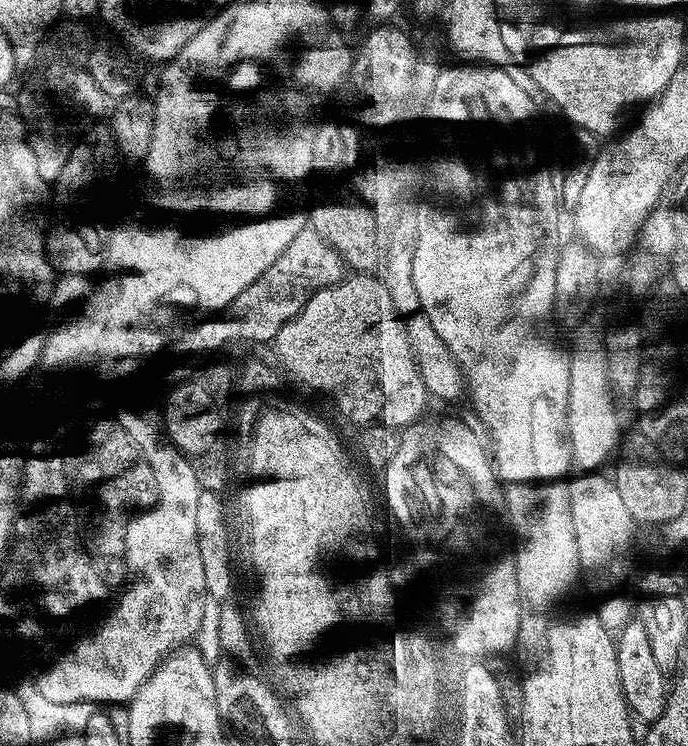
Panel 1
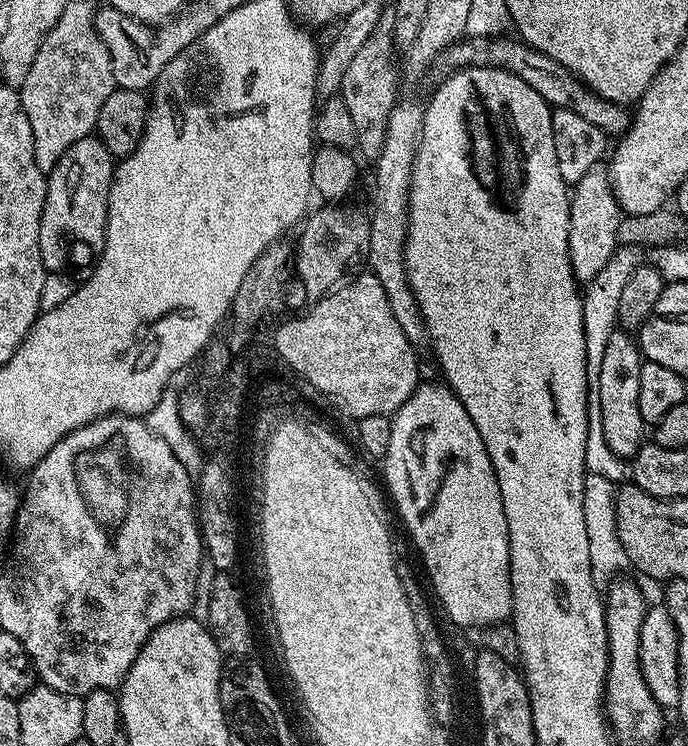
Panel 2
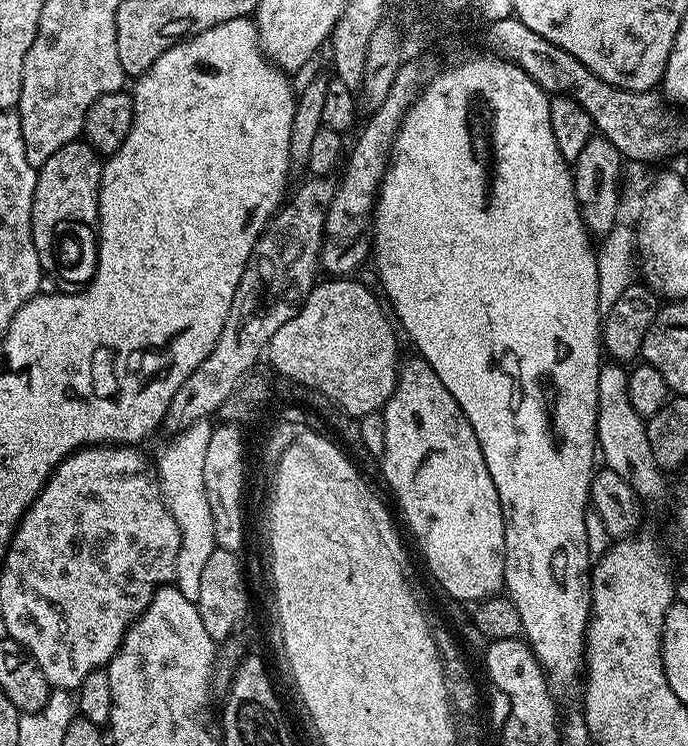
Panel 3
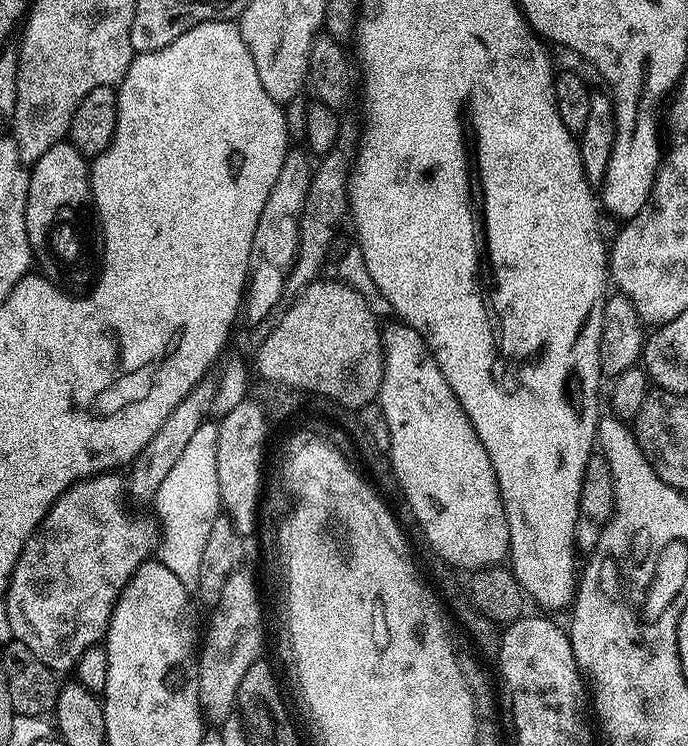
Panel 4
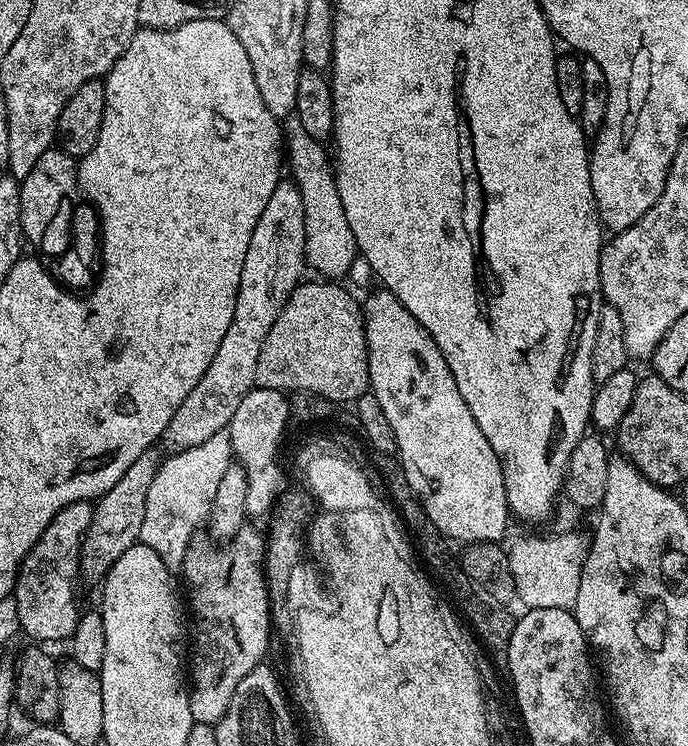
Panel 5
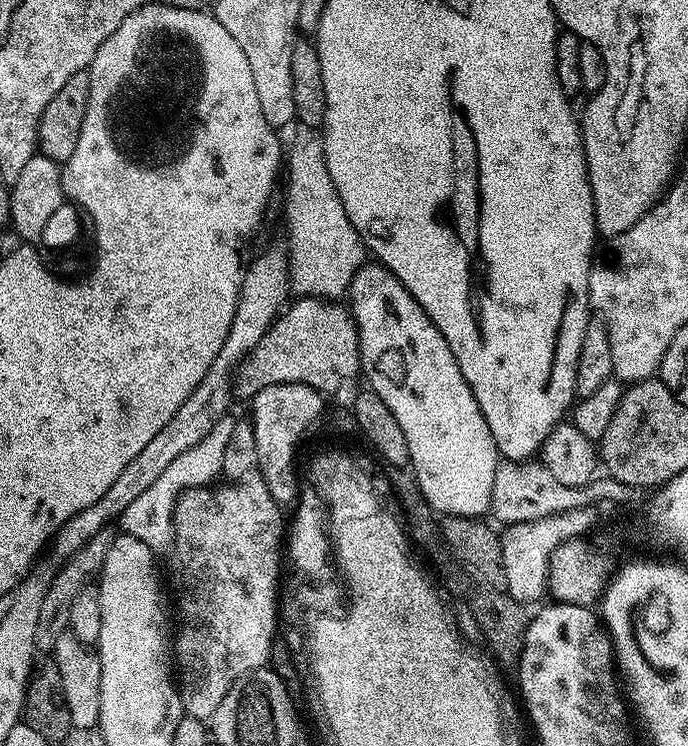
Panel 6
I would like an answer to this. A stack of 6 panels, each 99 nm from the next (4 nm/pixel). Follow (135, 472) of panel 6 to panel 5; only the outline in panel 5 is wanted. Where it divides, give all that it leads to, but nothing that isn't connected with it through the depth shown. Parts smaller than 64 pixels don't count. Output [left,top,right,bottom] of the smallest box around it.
[163,178,305,453]

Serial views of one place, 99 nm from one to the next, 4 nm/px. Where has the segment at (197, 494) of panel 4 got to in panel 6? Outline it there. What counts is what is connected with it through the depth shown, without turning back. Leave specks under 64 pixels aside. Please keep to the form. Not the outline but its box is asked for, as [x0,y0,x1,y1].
[118,415,237,554]

